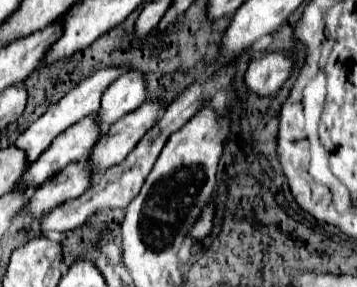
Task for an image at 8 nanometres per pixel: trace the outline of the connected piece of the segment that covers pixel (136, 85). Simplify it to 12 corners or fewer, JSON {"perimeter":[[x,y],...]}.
{"perimeter":[[123,73],[95,113],[107,131],[145,101],[143,73]]}

